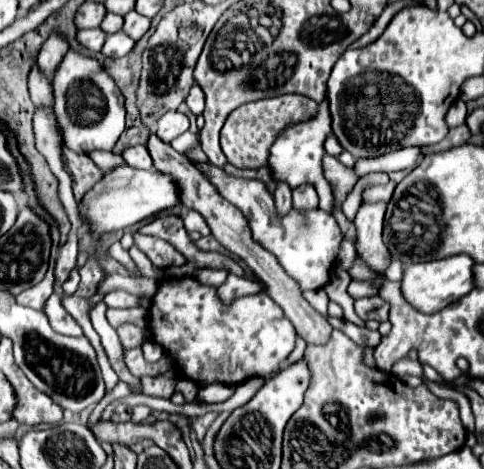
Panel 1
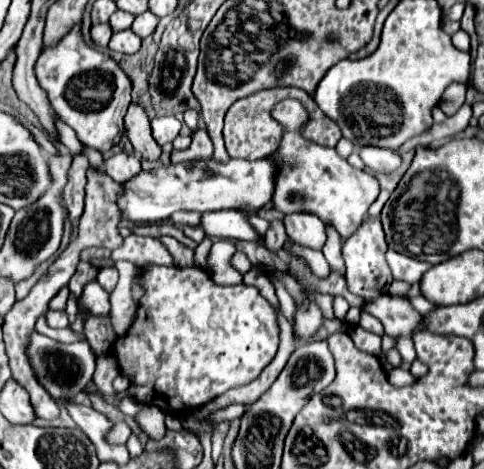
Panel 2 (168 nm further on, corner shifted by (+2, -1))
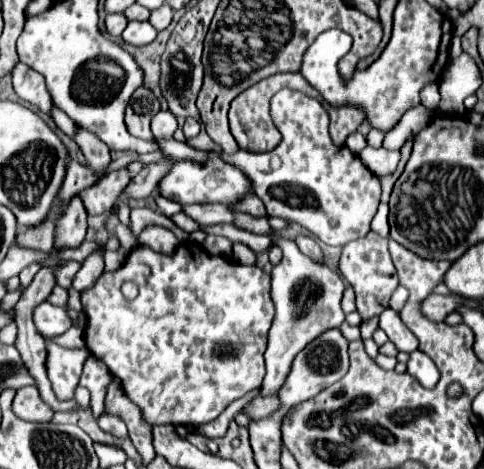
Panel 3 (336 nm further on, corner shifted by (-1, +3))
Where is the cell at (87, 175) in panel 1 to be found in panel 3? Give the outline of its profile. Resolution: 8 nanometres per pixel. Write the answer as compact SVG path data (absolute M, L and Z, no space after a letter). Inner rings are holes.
M73 196L73 200L67 204L63 216L59 218L59 230L55 232L57 242L55 248L61 246L79 246L87 232L87 210L83 208L81 196Z

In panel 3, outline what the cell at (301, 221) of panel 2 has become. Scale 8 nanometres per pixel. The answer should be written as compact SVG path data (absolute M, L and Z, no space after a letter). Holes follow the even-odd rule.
M299 234L297 238L295 238L295 242L297 242L297 246L299 246L299 250L303 252L303 254L307 254L311 260L315 260L315 262L321 262L321 248L319 248L319 244L313 240L313 238L309 238L307 234Z

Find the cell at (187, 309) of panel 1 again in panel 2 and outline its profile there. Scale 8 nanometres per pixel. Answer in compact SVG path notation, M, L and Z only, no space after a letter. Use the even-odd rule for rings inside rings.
M144 264L140 268L140 276L138 276L140 286L144 288L144 294L138 300L138 310L136 310L136 318L132 320L126 336L116 340L116 346L112 350L112 356L116 360L118 372L120 374L128 374L130 376L130 396L144 406L158 406L162 412L180 412L184 408L200 408L208 402L212 402L214 398L218 398L220 394L224 394L230 388L238 388L244 384L250 384L252 380L256 380L256 376L260 376L260 372L270 364L270 360L274 358L276 350L278 350L278 322L276 322L276 310L272 308L272 304L260 296L258 288L254 286L246 286L246 284L234 284L234 286L220 286L212 280L212 276L208 276L208 272L200 266L192 266L192 268L176 268L176 266L158 266L158 264Z

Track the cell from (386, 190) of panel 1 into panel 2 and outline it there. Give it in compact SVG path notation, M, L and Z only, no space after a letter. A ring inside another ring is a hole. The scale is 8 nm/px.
M286 98L282 102L278 102L274 108L272 108L272 118L284 128L282 132L282 140L280 140L280 146L274 154L270 154L270 158L274 158L278 170L276 170L276 184L274 184L274 194L272 194L272 206L278 210L278 212L308 212L308 214L314 214L318 216L324 224L328 226L334 226L334 230L340 234L342 240L348 240L358 228L360 224L364 222L366 218L366 212L370 208L370 204L378 198L380 194L380 186L378 186L378 180L376 176L372 176L370 172L366 170L358 170L354 166L348 164L348 160L344 160L336 148L328 148L328 146L320 146L312 140L306 140L302 136L302 128L308 124L310 120L310 114L308 110L294 98Z

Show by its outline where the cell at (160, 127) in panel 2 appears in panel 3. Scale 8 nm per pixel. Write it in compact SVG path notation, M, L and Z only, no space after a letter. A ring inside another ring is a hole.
M161 110L153 122L151 122L151 132L157 140L169 140L173 138L173 132L177 130L177 118L169 110Z

